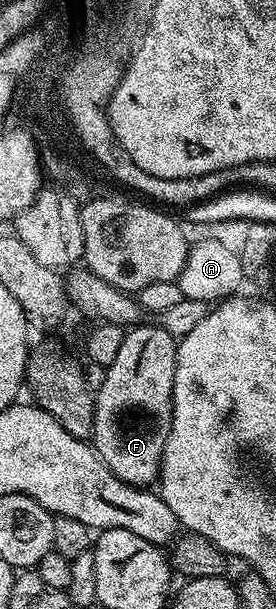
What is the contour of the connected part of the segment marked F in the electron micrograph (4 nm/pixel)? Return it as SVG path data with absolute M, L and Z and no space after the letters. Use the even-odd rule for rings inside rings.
M137 324L127 331L122 340L122 348L114 364L107 366L106 380L102 388L95 391L94 428L90 445L101 460L122 480L131 486L148 488L160 477L160 461L166 440L170 436L172 423L172 389L176 371L177 339L172 337L160 325L144 326Z

